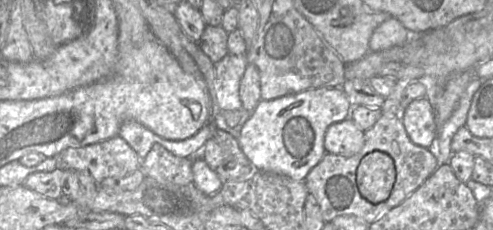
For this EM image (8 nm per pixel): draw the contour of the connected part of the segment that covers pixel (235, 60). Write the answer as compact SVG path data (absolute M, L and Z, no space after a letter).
M228 53L214 64L215 79L212 84L212 115L206 124L214 126L216 130L226 131L238 136L239 126L229 126L223 113L233 113L242 108L239 87L242 76L249 65L245 54Z

